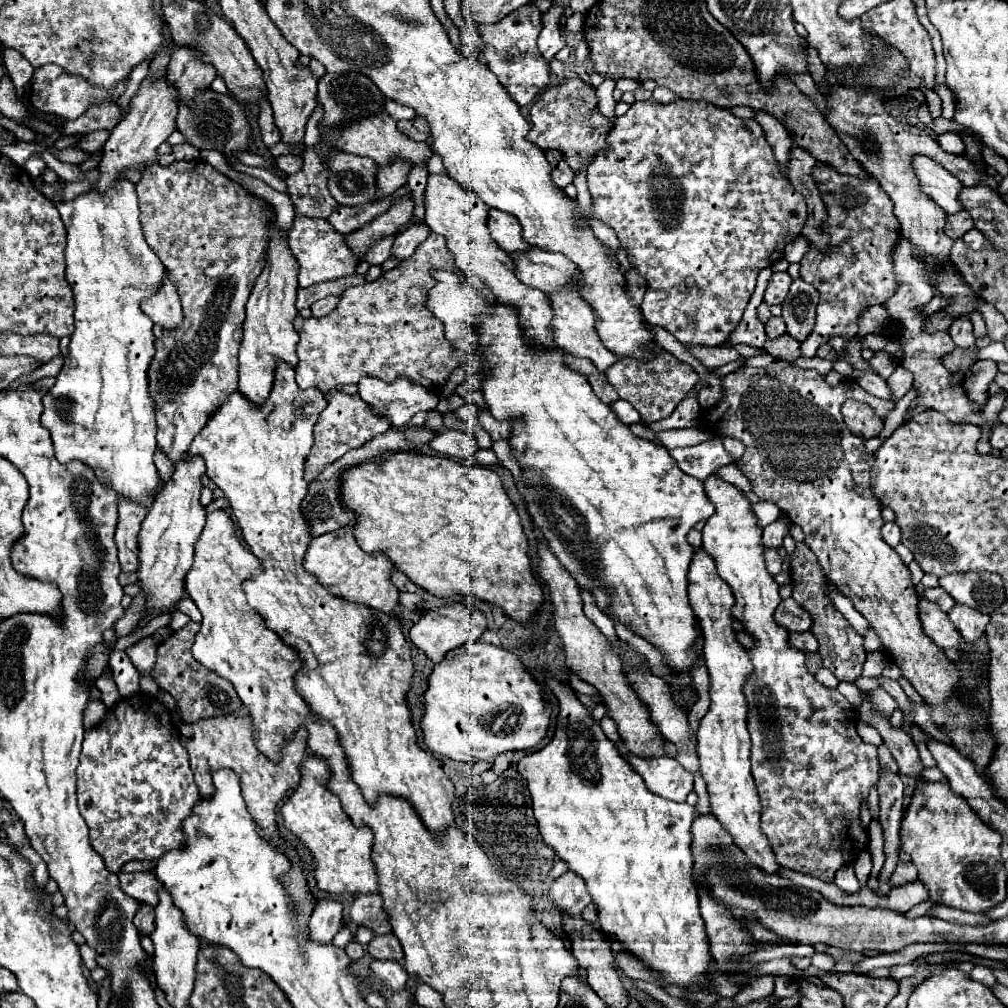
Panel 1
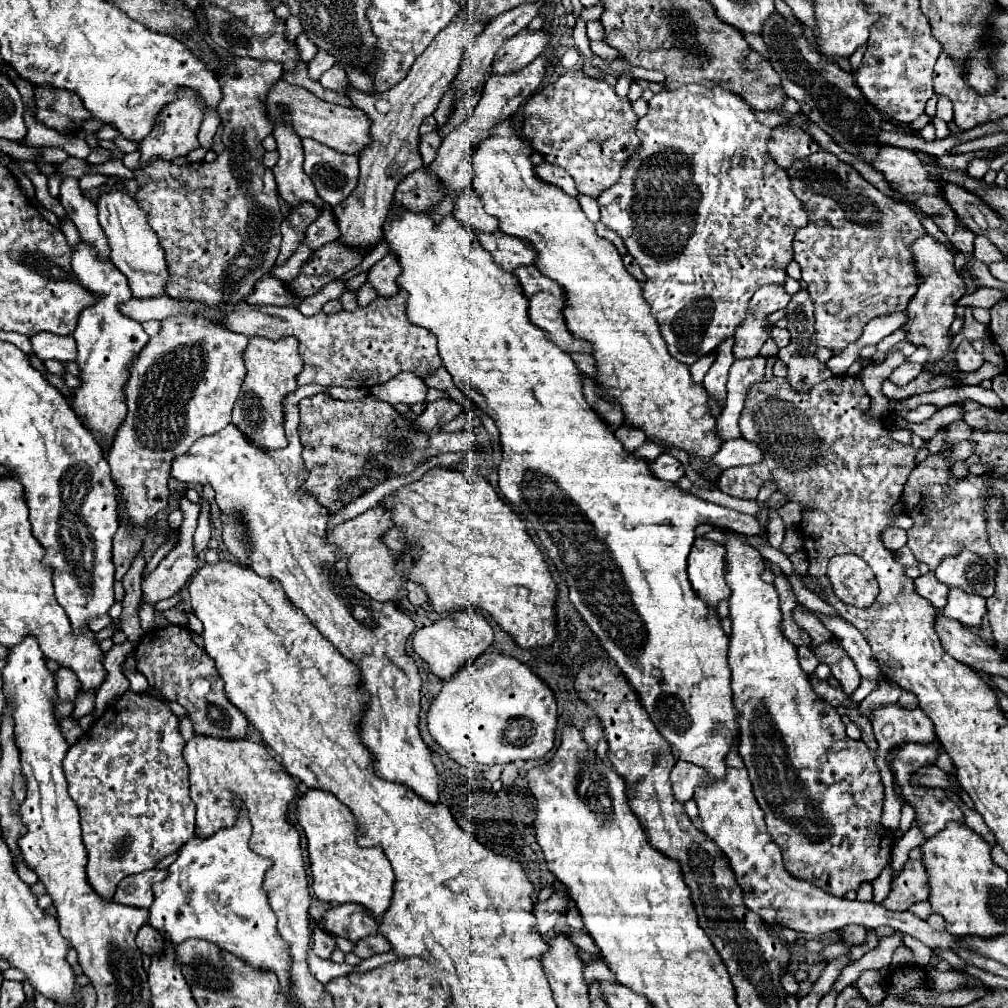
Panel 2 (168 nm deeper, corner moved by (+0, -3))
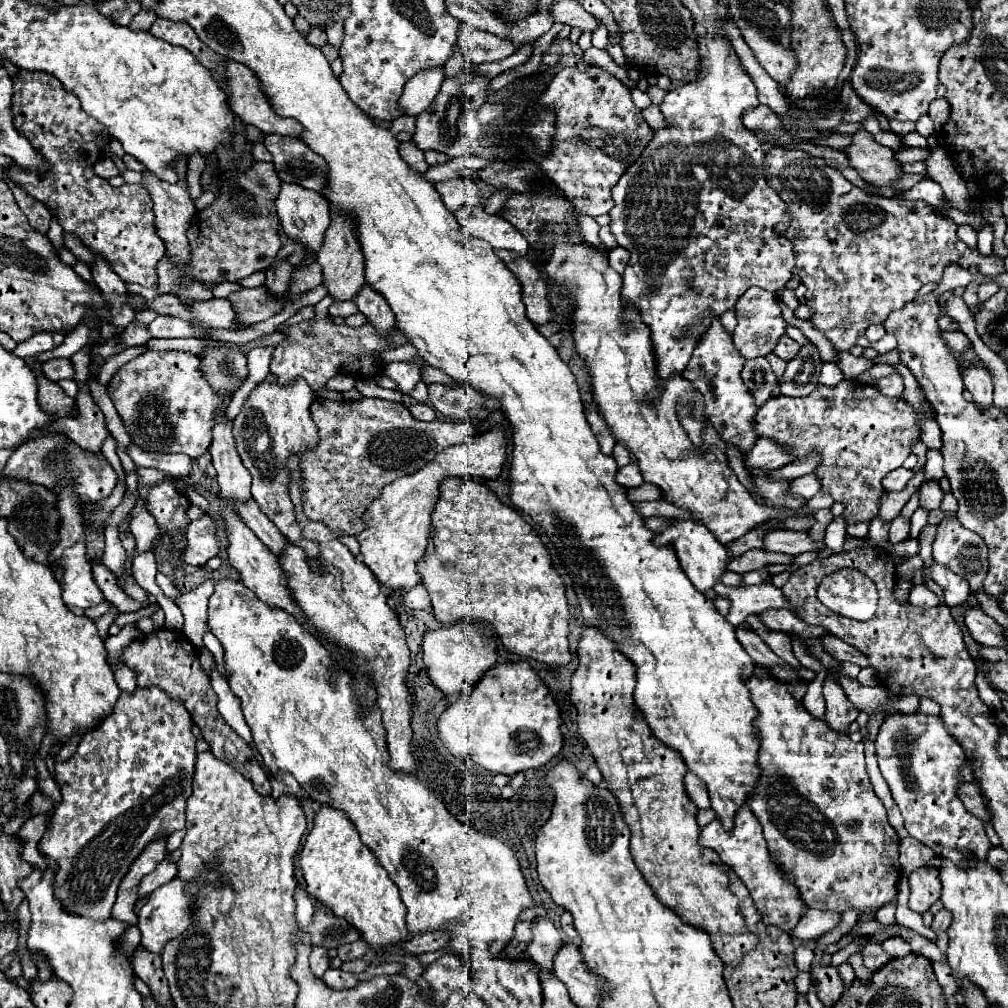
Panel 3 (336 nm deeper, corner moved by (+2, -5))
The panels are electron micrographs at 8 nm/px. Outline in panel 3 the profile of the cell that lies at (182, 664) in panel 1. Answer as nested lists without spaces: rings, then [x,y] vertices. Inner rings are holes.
[[[154,630],[152,634],[148,634],[144,640],[134,640],[130,642],[120,656],[120,662],[124,666],[128,666],[136,678],[138,678],[138,688],[150,688],[150,686],[158,686],[162,688],[168,696],[178,698],[180,702],[184,702],[186,710],[190,712],[192,720],[196,722],[196,726],[202,730],[204,740],[208,742],[212,754],[218,760],[224,760],[228,764],[232,764],[232,768],[240,770],[242,776],[246,776],[248,780],[252,780],[252,784],[256,784],[256,790],[264,796],[270,796],[272,788],[270,788],[270,780],[264,768],[260,768],[260,762],[254,756],[254,750],[222,720],[216,704],[216,692],[210,686],[210,678],[206,676],[206,672],[200,668],[198,662],[198,652],[194,648],[194,644],[182,634],[182,632],[172,632],[172,630]]]

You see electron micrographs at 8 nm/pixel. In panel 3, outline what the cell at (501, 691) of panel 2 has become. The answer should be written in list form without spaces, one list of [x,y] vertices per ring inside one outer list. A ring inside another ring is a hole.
[[[506,662],[490,668],[490,672],[486,672],[472,690],[462,692],[458,702],[450,704],[438,720],[440,738],[456,758],[470,758],[482,768],[506,776],[514,776],[530,768],[540,768],[558,756],[564,746],[560,726],[560,708],[528,662]]]

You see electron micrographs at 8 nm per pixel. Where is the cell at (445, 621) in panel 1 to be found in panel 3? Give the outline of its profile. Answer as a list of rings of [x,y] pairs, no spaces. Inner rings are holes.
[[[456,622],[448,628],[440,628],[434,632],[428,632],[422,640],[422,658],[428,668],[430,680],[450,698],[458,698],[460,692],[474,688],[476,680],[484,676],[490,668],[498,664],[496,654],[496,640],[494,632],[488,624],[464,624]]]

